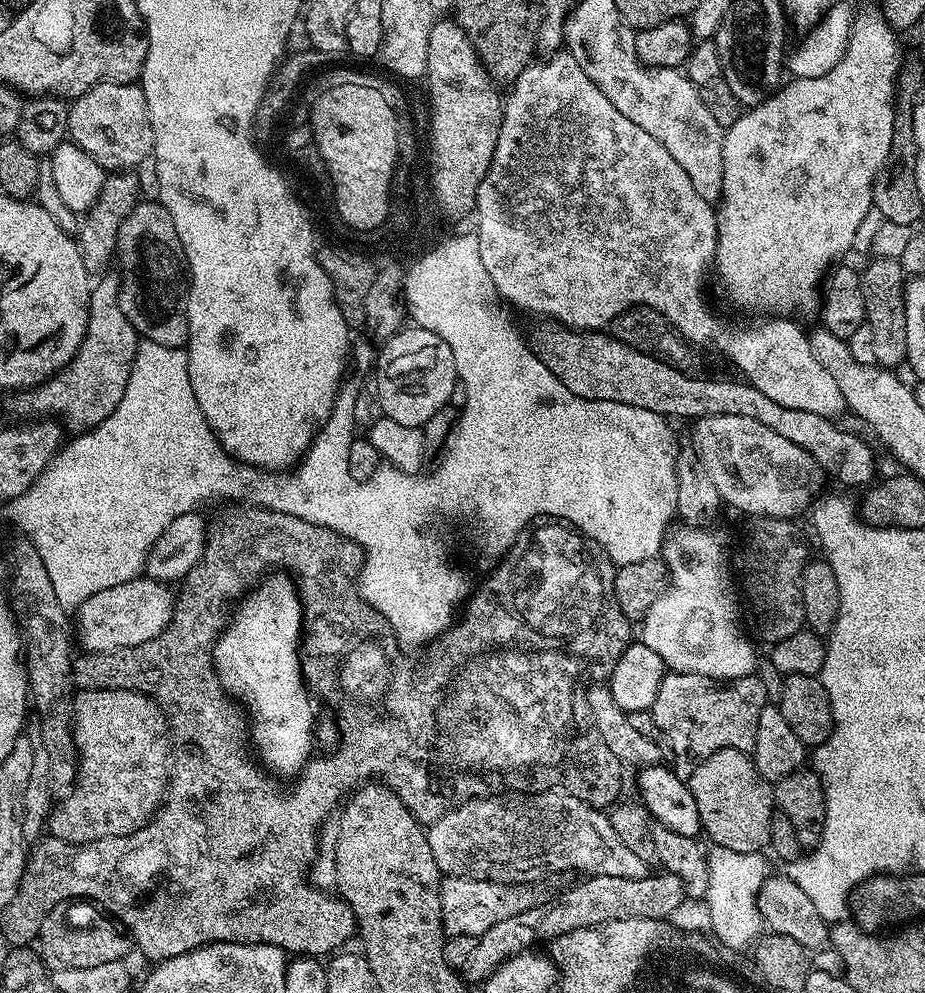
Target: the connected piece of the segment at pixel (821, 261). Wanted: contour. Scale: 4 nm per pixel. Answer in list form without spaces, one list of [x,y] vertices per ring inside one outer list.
[[[879,11],[855,13],[852,21],[852,34],[848,37],[848,45],[834,70],[830,74],[822,74],[822,78],[806,78],[805,80],[789,79],[789,84],[777,87],[762,103],[755,108],[747,109],[738,122],[727,125],[724,133],[724,178],[722,180],[723,196],[716,208],[716,259],[714,276],[720,279],[724,292],[740,308],[757,308],[760,314],[792,314],[797,308],[800,312],[817,311],[822,300],[822,281],[830,266],[844,251],[848,252],[854,242],[854,234],[862,223],[862,218],[873,206],[872,183],[876,175],[884,169],[888,162],[890,146],[894,138],[894,122],[896,121],[896,76],[900,73],[902,51],[896,41],[897,29],[889,24],[888,19]]]

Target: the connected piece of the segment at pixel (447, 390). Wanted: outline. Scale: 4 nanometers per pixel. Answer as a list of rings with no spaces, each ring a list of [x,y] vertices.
[[[408,326],[394,333],[383,341],[376,357],[374,391],[376,390],[380,408],[384,411],[381,413],[389,420],[402,422],[402,426],[420,428],[427,420],[434,418],[434,414],[438,414],[438,410],[449,403],[457,379],[456,363],[450,346],[446,346],[446,342],[437,332],[425,328]]]

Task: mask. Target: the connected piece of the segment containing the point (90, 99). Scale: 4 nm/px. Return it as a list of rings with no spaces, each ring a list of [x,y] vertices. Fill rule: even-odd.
[[[106,80],[75,97],[68,110],[68,136],[71,143],[86,150],[86,154],[90,154],[90,158],[97,160],[105,170],[128,170],[132,168],[131,164],[140,164],[144,159],[149,159],[152,156],[152,127],[144,91],[139,83],[119,84]]]

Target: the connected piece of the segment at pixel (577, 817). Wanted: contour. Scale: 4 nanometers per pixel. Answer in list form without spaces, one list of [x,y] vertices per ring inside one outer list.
[[[549,790],[547,792],[518,792],[515,794],[504,794],[508,796],[484,796],[481,800],[469,798],[462,804],[451,808],[442,818],[435,820],[433,824],[427,825],[426,831],[428,841],[430,842],[430,850],[434,854],[434,862],[438,862],[441,873],[450,876],[469,876],[475,880],[493,880],[499,884],[530,884],[535,885],[539,876],[548,876],[551,872],[584,872],[585,877],[590,876],[609,876],[610,878],[642,878],[649,875],[649,861],[638,858],[638,854],[634,854],[634,850],[630,850],[622,843],[622,838],[618,838],[618,834],[614,834],[614,826],[607,811],[594,808],[585,800],[580,800],[577,796],[563,790]]]

